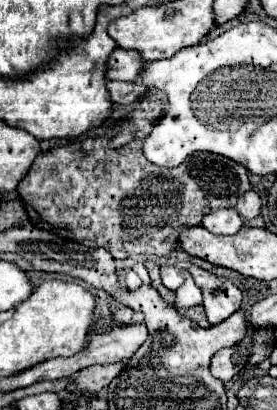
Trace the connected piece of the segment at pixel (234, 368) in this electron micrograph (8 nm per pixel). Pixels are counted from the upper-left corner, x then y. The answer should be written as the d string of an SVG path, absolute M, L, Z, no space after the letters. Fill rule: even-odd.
M242 346L224 348L224 350L216 352L212 358L212 366L210 366L212 376L222 382L228 382L232 376L236 376L246 366L246 360L248 360L246 348L242 348Z

